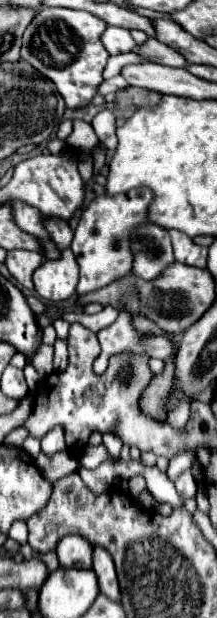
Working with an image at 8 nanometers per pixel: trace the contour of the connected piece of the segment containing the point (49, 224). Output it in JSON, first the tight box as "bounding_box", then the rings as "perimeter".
{"bounding_box":[43,218,73,250],"perimeter":[[[43,218],[43,226],[51,238],[51,242],[59,248],[59,250],[65,250],[71,246],[73,242],[73,230],[69,226],[67,220],[63,218]]]}

